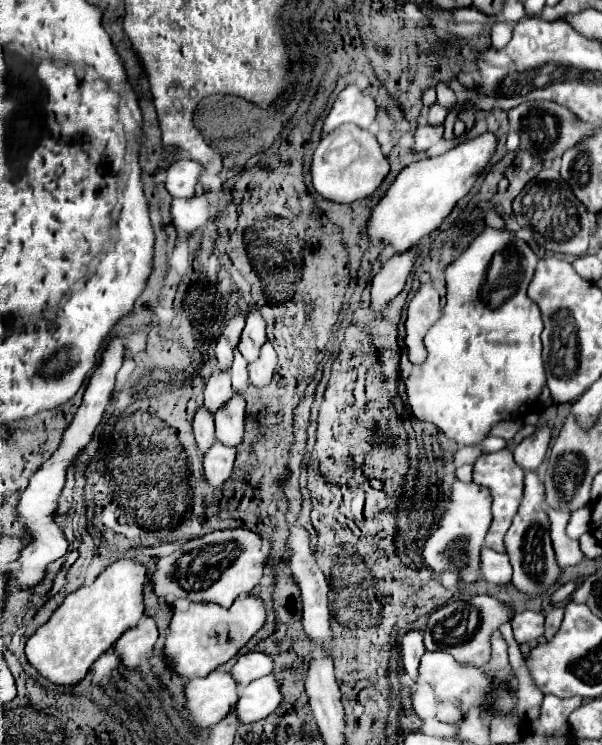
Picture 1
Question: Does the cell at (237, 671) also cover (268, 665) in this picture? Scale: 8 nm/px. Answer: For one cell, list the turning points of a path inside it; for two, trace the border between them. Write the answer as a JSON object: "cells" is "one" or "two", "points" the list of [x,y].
{"cells":"one","points":[[252,670]]}

